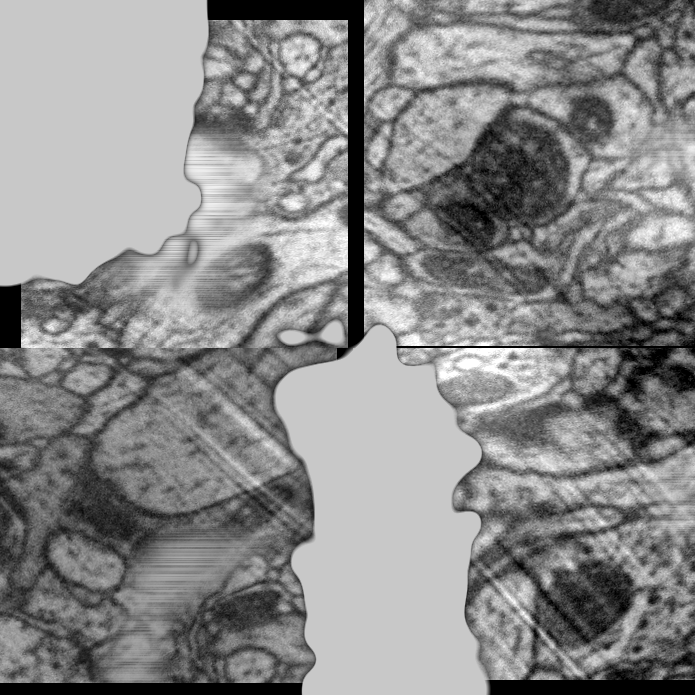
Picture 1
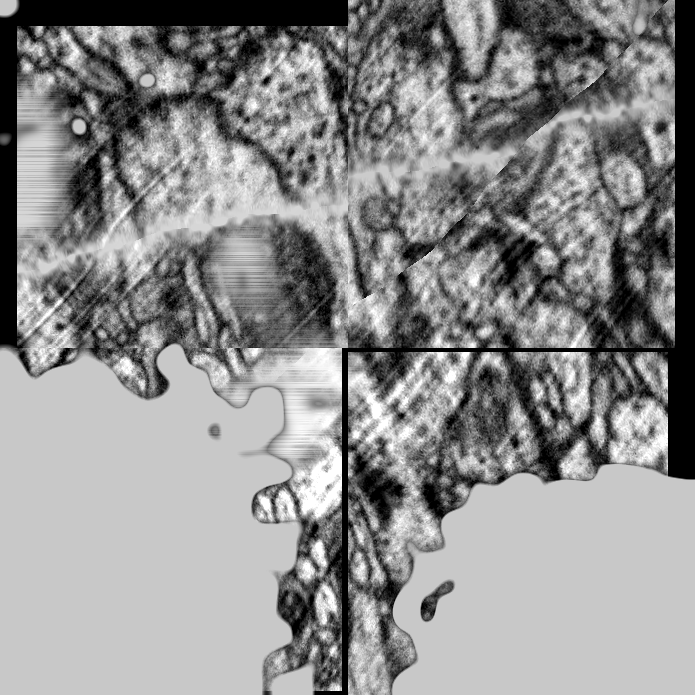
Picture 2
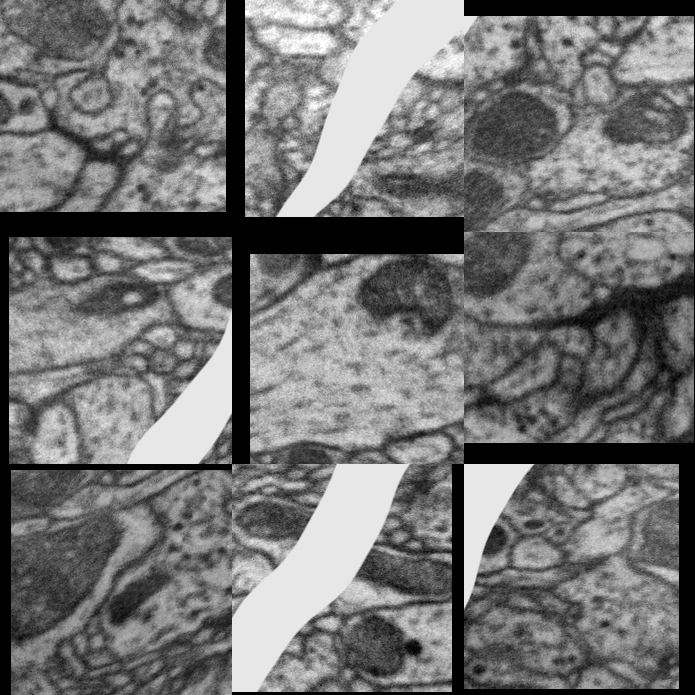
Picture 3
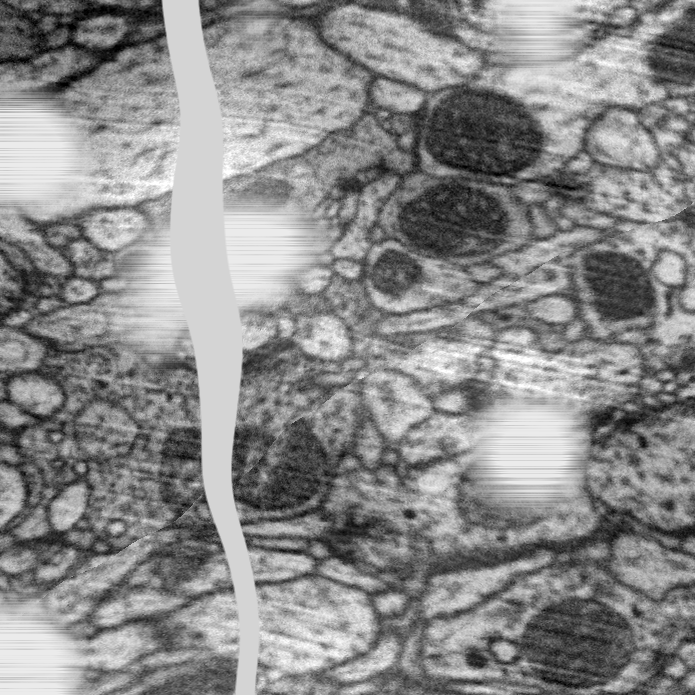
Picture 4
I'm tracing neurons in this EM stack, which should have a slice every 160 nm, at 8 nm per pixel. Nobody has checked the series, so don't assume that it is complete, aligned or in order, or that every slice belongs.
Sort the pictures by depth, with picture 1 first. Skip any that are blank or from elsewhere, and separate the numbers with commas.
1, 4, 3, 2

